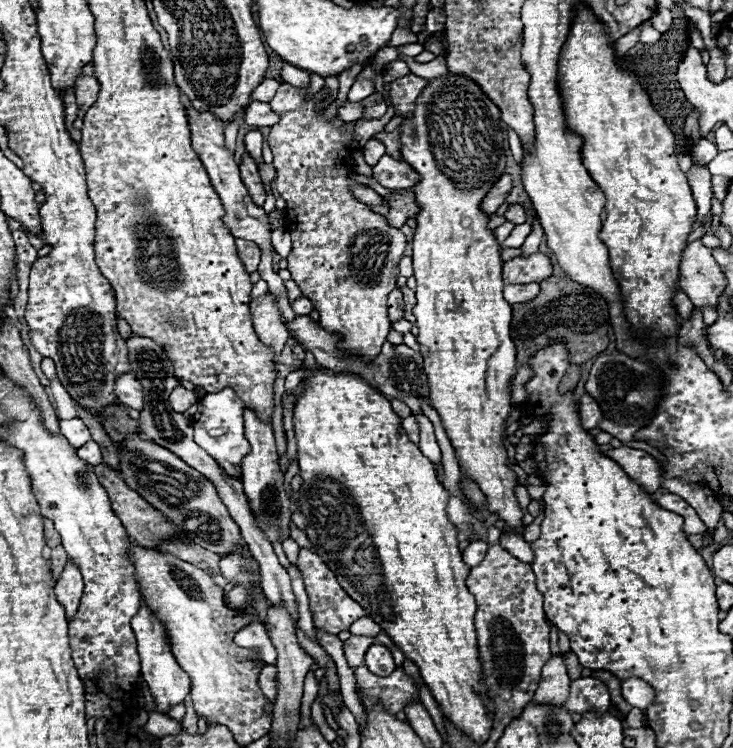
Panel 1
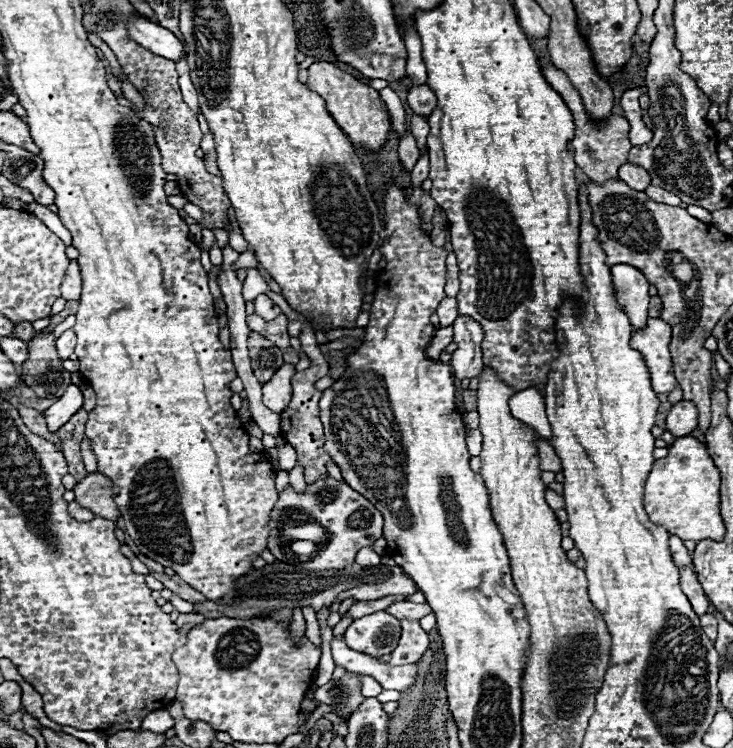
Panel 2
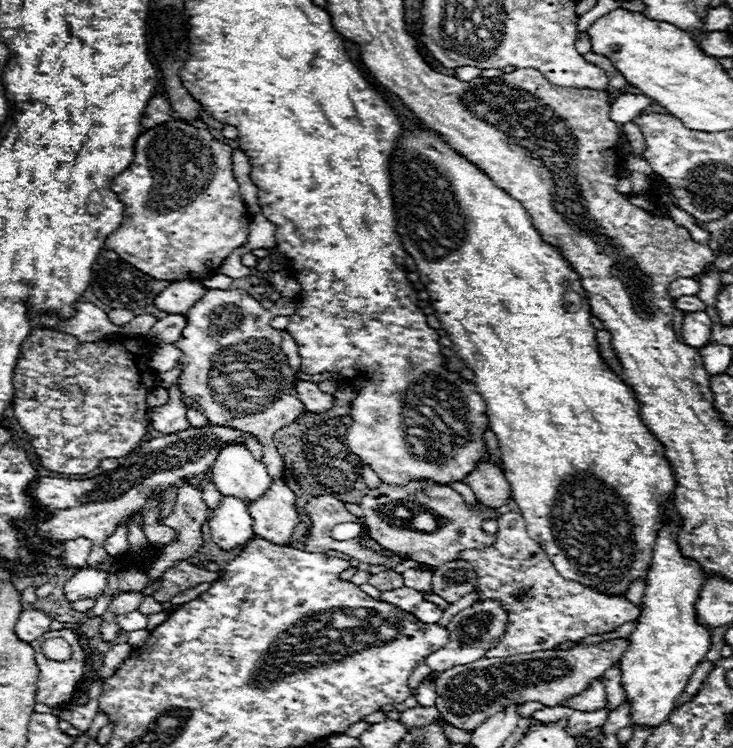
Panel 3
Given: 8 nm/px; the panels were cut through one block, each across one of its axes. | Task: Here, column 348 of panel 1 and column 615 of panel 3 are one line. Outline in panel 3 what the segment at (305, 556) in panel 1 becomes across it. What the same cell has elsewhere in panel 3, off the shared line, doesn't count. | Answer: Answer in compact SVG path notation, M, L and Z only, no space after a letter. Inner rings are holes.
M506 512L498 520L496 542L480 550L464 550L458 560L472 564L476 572L478 600L500 600L508 612L510 626L504 636L484 656L508 658L538 650L552 650L562 642L578 642L590 634L610 632L624 622L636 620L640 610L624 596L606 596L578 582L564 580L546 558L538 542L526 532L526 522L518 512Z

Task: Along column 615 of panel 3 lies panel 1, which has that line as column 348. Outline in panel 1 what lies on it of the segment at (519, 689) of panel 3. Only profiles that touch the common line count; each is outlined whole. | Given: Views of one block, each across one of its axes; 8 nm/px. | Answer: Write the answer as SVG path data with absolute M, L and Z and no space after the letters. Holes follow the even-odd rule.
M350 636L344 642L344 652L346 652L346 660L350 664L350 668L358 668L364 664L364 656L366 656L366 648L370 648L370 644L374 644L374 638L366 638L366 636Z

